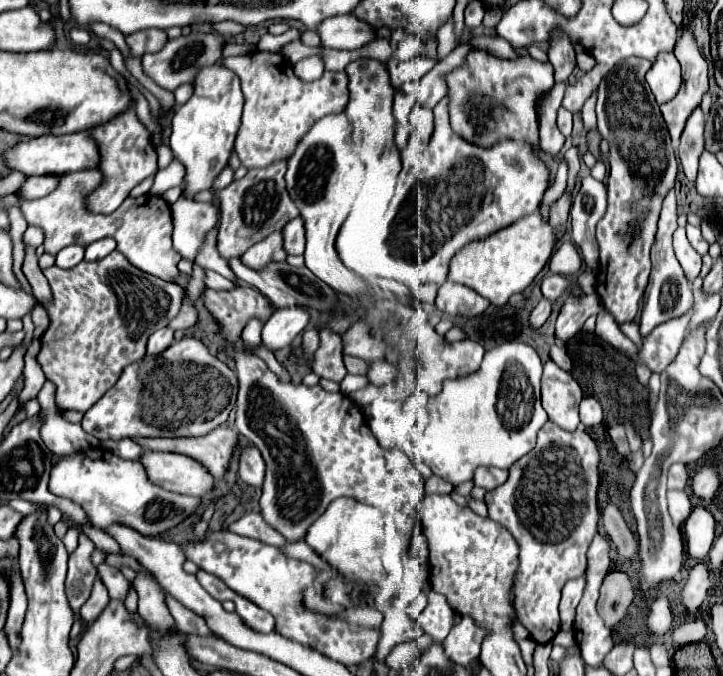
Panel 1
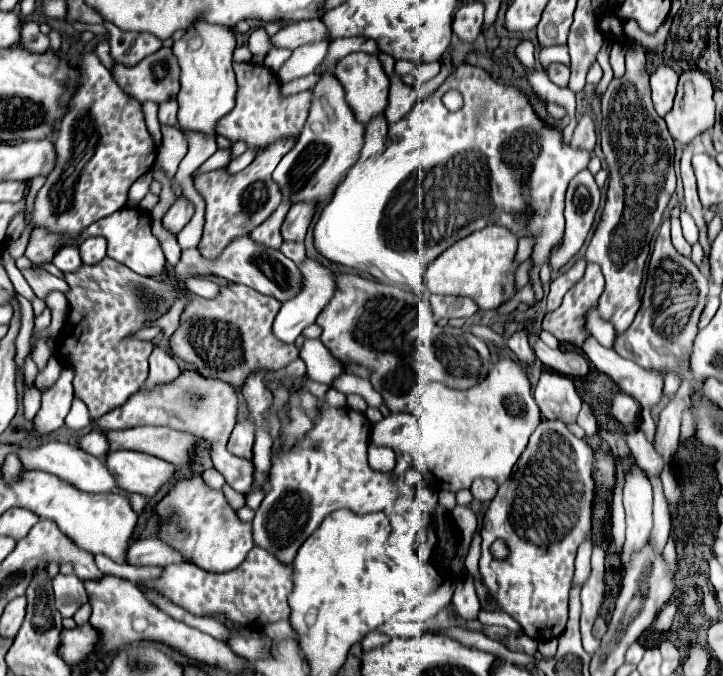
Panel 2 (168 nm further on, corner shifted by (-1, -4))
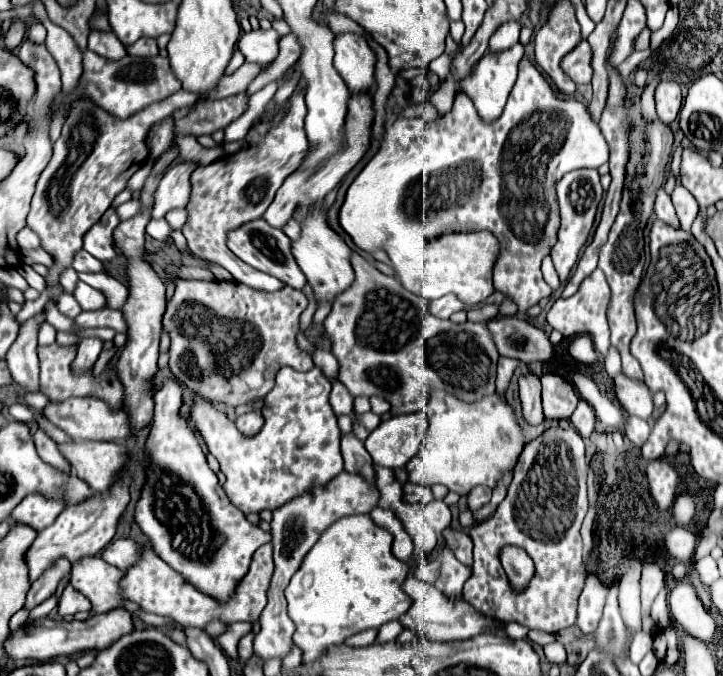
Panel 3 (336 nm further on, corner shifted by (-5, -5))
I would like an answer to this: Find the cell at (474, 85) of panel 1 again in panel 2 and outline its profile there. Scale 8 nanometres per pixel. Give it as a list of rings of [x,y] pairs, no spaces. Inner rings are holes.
[[[549,64],[547,76],[549,76],[557,86],[567,88],[567,84],[569,84],[569,66],[565,66],[565,64]]]

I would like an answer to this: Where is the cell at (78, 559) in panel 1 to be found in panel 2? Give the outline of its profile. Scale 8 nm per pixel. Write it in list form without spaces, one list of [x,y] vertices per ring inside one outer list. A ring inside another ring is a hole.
[[[57,574],[53,578],[53,592],[55,592],[55,606],[63,618],[71,618],[87,602],[83,580],[77,576]]]

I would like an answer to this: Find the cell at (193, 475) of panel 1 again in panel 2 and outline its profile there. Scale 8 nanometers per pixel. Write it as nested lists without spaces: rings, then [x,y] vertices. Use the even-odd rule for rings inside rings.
[[[135,450],[109,452],[105,464],[107,470],[115,474],[119,490],[125,490],[129,494],[153,496],[163,484],[173,482],[177,476],[173,464]]]

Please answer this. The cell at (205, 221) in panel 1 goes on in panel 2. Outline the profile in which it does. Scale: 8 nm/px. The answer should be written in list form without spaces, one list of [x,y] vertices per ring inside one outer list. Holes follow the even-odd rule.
[[[179,196],[175,202],[173,202],[173,206],[165,212],[165,216],[163,216],[163,226],[169,230],[169,232],[173,232],[173,234],[177,234],[187,222],[189,222],[189,218],[193,216],[193,204],[185,198],[185,196]]]

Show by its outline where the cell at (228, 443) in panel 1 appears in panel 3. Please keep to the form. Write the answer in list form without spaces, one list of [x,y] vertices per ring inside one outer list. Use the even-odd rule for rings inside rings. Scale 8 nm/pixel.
[[[83,397],[83,399],[67,399],[63,403],[49,403],[43,409],[43,413],[53,425],[63,429],[75,441],[129,441],[133,437],[127,413],[123,413],[123,409],[119,411],[111,409],[101,399]]]

